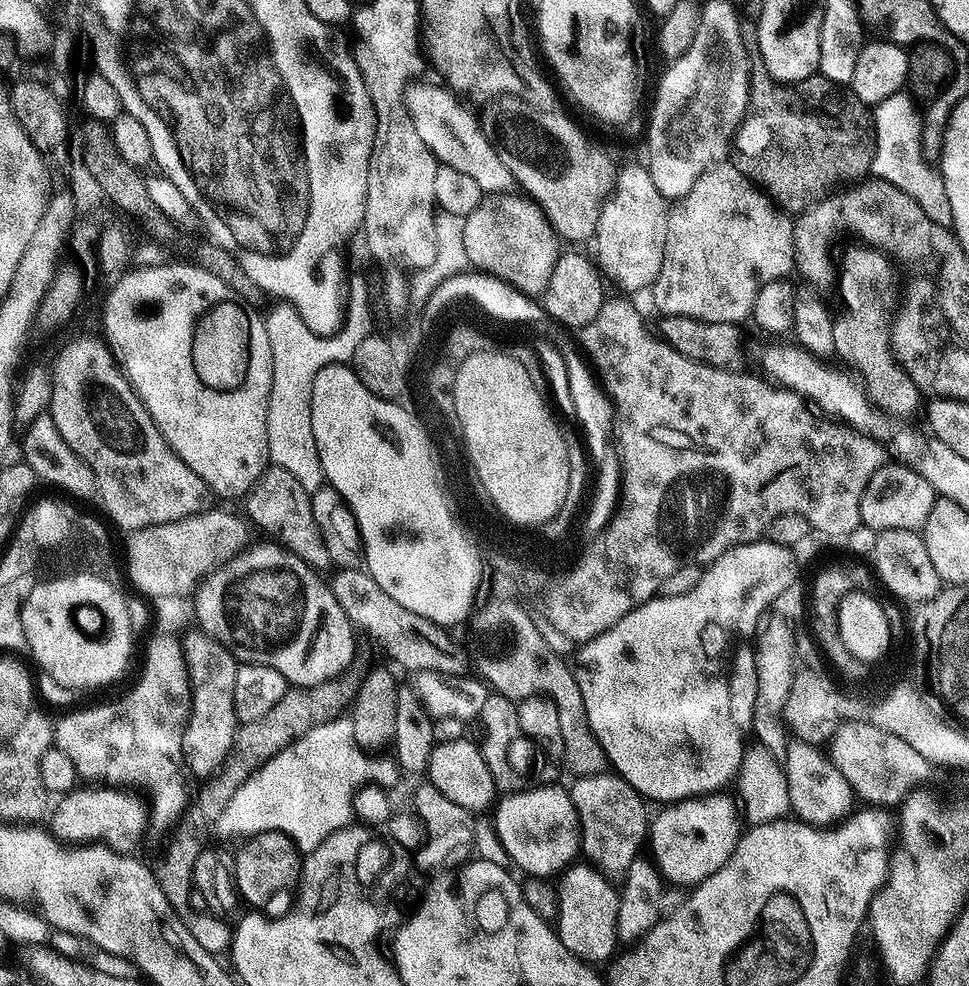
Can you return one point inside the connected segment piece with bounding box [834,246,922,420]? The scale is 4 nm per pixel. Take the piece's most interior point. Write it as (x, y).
(868, 287)

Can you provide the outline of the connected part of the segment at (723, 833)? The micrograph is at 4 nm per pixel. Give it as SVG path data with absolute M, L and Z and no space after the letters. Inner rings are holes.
M709 794L707 796L693 796L691 800L677 800L669 803L660 813L653 815L650 820L650 848L651 859L655 860L660 875L672 886L695 886L710 874L714 874L734 854L736 843L742 835L742 816L738 811L738 804L731 795Z

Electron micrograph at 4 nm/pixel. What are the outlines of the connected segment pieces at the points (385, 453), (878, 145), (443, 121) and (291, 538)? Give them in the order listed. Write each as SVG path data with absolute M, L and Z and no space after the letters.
M331 364L322 370L318 370L318 378L314 378L314 390L310 398L310 426L314 426L314 442L318 446L318 458L322 462L324 479L342 498L352 507L354 518L360 527L360 537L364 543L364 564L367 572L398 602L398 606L406 606L406 610L414 610L414 614L422 614L430 622L441 626L453 626L469 619L474 611L474 605L477 603L476 591L482 588L482 567L476 556L472 556L472 548L464 544L464 536L456 532L456 524L448 520L448 512L444 512L444 504L440 504L440 495L438 490L432 488L432 468L430 467L430 458L434 455L434 448L428 441L428 432L420 425L420 420L412 412L407 412L396 400L384 400L381 396L370 394L358 382L358 378L352 372L348 364Z
M901 90L890 94L874 108L874 127L876 130L875 148L873 150L871 175L877 180L885 180L898 190L910 194L926 215L934 218L938 226L952 228L952 211L950 198L946 198L946 182L940 177L939 171L923 156L920 141L922 112L916 109L916 104L907 96L907 91Z
M420 82L408 85L404 94L404 105L412 116L414 130L418 130L422 142L426 142L426 146L436 155L437 161L443 167L453 168L474 178L474 182L478 182L478 186L486 194L513 191L514 181L510 170L502 166L502 158L498 158L492 141L486 138L477 113L475 116L467 108L469 105L447 87L439 83L436 83L437 85L418 83Z
M275 466L265 468L258 482L243 497L243 504L247 519L255 527L257 524L268 535L265 537L271 538L285 552L293 552L299 560L321 574L327 573L327 568L333 567L330 553L326 550L326 542L322 542L318 522L314 522L312 497L306 490L302 490L302 485L287 470Z

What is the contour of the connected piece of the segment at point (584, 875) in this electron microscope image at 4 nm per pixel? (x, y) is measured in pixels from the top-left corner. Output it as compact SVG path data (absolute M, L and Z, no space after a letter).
M576 862L565 868L558 880L558 914L554 921L562 946L589 966L611 961L618 948L616 927L619 905L617 885L603 872L587 862Z

